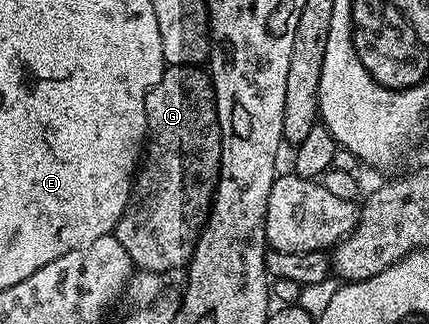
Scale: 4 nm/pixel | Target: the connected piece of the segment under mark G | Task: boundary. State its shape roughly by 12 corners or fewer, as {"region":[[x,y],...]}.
{"region":[[167,65],[113,236],[136,270],[190,266],[221,167],[215,85]]}

